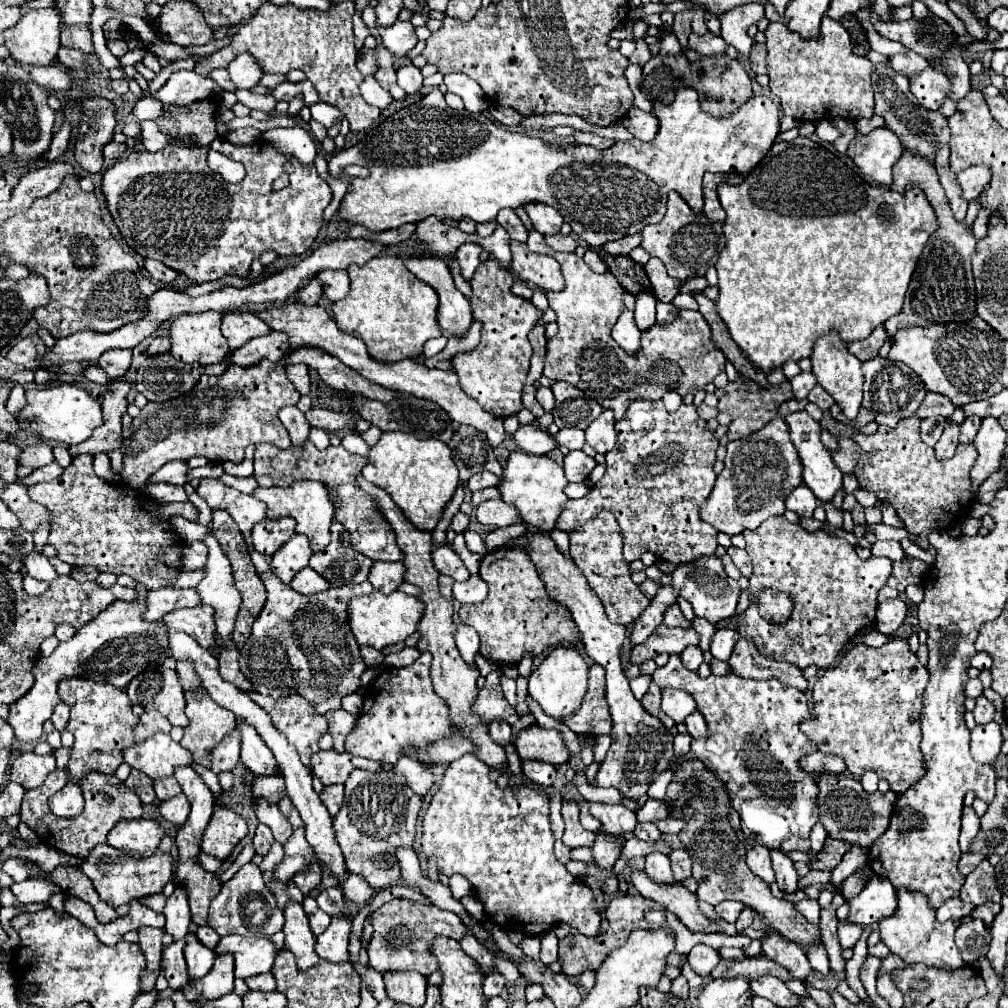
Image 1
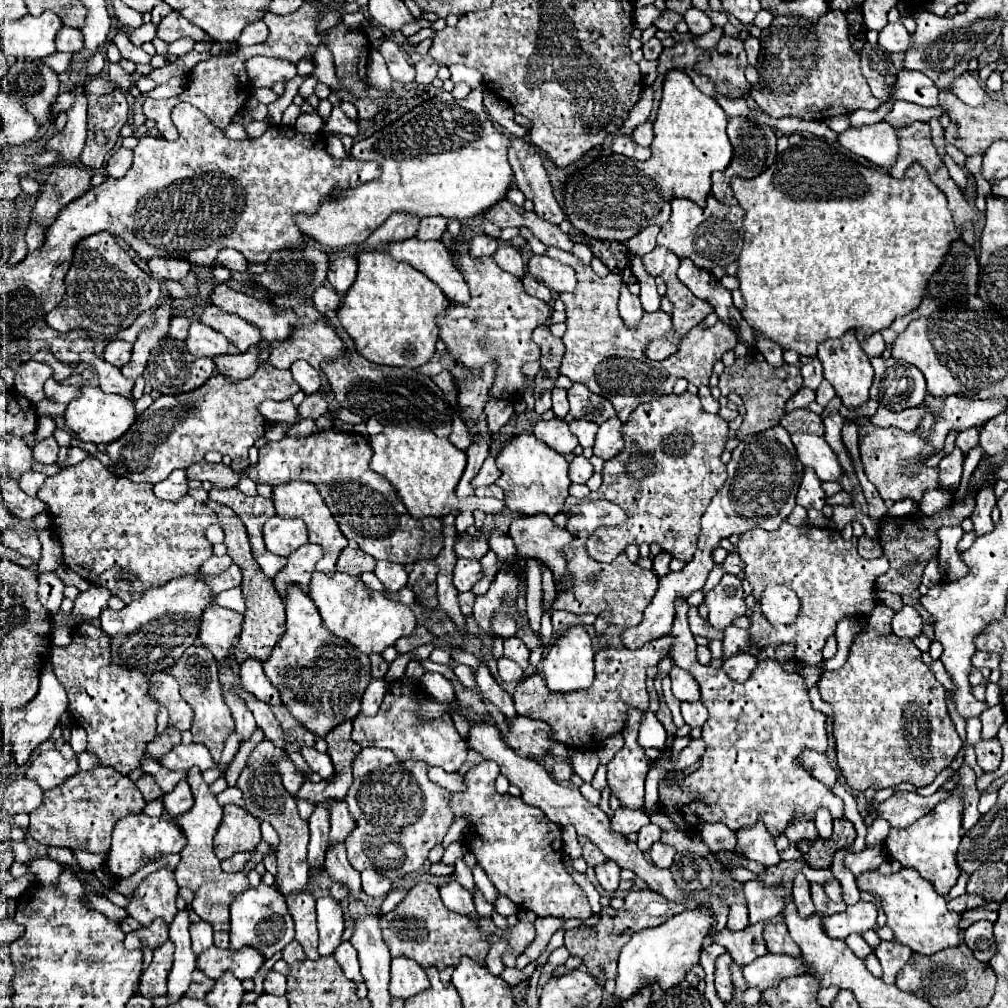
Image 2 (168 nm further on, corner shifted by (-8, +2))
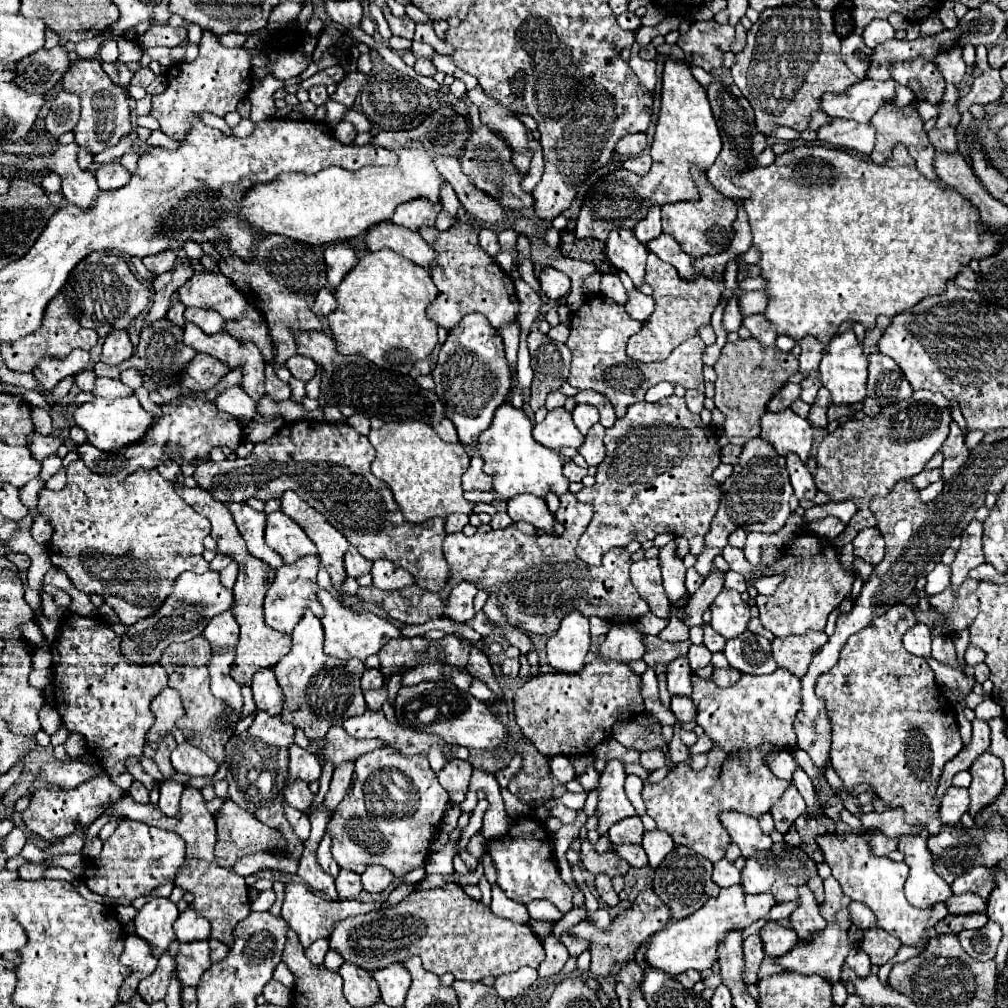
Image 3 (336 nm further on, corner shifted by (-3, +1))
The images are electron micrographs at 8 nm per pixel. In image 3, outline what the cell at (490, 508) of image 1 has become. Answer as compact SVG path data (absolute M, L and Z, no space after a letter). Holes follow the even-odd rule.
M421 421L385 423L381 429L371 429L369 441L377 451L377 457L371 463L371 473L391 487L395 501L409 523L423 523L433 517L445 519L451 513L467 513L469 515L473 511L473 503L469 503L463 497L463 487L461 487L461 475L467 471L469 461L471 461L471 457L467 455L467 451L463 449L461 443L445 443L435 433L433 427L429 427Z

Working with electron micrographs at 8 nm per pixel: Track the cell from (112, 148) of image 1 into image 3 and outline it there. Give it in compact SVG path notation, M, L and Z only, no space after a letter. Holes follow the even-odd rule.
M119 161L101 165L99 171L95 173L95 177L97 177L97 183L99 183L99 189L101 189L101 191L121 189L121 187L127 185L129 179L131 179L131 175L125 171L125 167L123 167Z

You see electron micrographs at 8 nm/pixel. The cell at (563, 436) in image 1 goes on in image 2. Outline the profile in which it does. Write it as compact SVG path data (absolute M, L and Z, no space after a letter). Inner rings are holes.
M574 420L574 422L570 422L568 426L570 426L570 432L578 438L578 442L580 442L582 448L594 446L594 436L596 436L596 430L598 430L598 426L596 426L594 422Z

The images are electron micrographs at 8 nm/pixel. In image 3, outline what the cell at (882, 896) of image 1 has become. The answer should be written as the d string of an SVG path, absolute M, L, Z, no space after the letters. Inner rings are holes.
M843 909L837 915L839 923L829 923L827 929L823 933L817 933L809 943L797 943L795 949L791 949L791 953L783 955L777 959L777 963L785 969L785 971L797 971L803 975L811 975L811 973L819 973L821 977L825 977L829 983L837 983L839 981L839 973L841 967L845 963L845 957L851 949L851 943L847 939L847 931L851 927L851 919L849 919L849 911Z

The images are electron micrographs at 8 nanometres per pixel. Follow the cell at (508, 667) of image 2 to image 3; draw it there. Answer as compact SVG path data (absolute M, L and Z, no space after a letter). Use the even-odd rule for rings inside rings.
M505 659L503 665L501 665L503 675L507 675L507 677L511 677L511 679L515 679L515 677L519 675L519 669L521 669L519 659Z

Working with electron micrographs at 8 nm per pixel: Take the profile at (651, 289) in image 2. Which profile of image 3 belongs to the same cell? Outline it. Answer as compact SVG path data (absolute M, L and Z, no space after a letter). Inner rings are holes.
M613 229L605 241L605 253L609 261L625 271L635 287L643 285L645 277L645 259L647 259L647 247L635 237L633 229Z

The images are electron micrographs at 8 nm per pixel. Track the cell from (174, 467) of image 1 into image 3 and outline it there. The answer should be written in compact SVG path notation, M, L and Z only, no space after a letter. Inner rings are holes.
M303 419L283 425L269 441L257 443L247 457L197 465L193 477L199 487L207 489L221 503L245 503L251 497L259 501L281 499L291 489L327 517L365 559L389 559L407 569L421 589L441 591L451 577L451 569L443 557L445 521L435 517L421 525L409 523L399 511L387 483L371 473L369 465L373 459L375 449L369 439L347 423Z

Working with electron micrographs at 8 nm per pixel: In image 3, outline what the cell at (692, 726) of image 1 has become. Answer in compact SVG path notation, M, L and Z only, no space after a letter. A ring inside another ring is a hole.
M673 695L671 697L671 711L675 713L675 717L685 723L685 721L693 721L695 719L695 705L691 701L691 697L681 697L681 695Z

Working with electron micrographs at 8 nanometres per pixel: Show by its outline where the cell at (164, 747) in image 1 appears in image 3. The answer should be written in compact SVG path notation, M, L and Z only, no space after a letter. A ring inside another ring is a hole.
M181 743L173 749L171 763L179 773L185 773L191 777L211 777L219 769L219 765L211 757L207 757L201 749L189 743Z

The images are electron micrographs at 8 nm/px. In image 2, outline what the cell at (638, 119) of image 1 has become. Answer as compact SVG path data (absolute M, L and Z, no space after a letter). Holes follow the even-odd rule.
M644 122L644 124L640 124L640 126L632 132L632 138L634 138L640 146L650 146L650 144L652 144L652 140L654 140L652 122Z

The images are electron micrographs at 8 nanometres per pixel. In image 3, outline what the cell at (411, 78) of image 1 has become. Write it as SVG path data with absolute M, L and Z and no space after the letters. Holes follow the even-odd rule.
M417 59L417 63L413 65L413 69L419 73L419 75L427 75L427 77L433 77L435 75L435 65L429 61L429 59Z

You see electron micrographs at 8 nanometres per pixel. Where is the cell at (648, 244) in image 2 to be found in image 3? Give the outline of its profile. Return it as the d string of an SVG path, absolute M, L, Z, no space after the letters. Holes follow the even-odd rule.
M653 205L647 217L635 225L635 235L639 237L641 243L647 243L661 235L661 207L659 205Z

